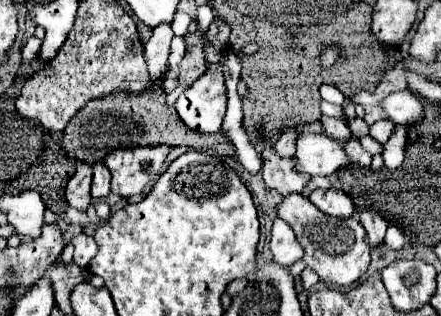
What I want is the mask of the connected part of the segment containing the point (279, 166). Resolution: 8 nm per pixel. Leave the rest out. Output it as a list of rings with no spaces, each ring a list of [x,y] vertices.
[[[265,148],[263,152],[263,180],[267,188],[277,190],[281,196],[289,196],[293,192],[301,192],[309,182],[305,174],[293,172],[293,158],[279,158],[273,148]]]

